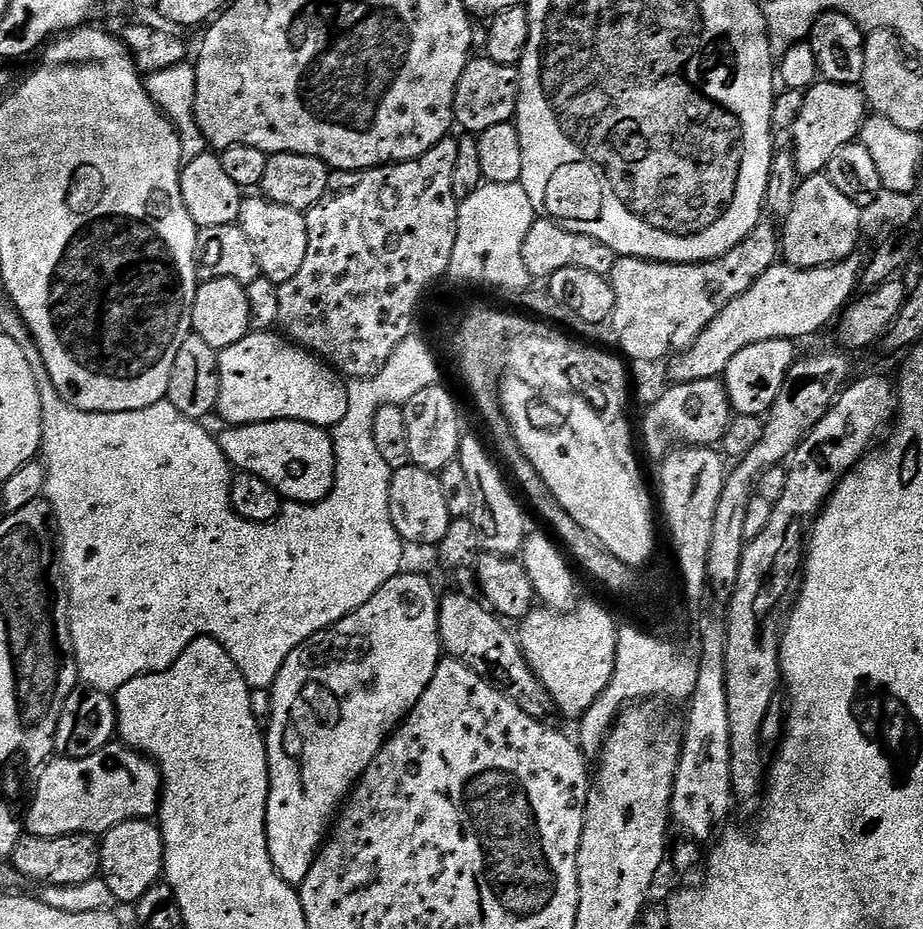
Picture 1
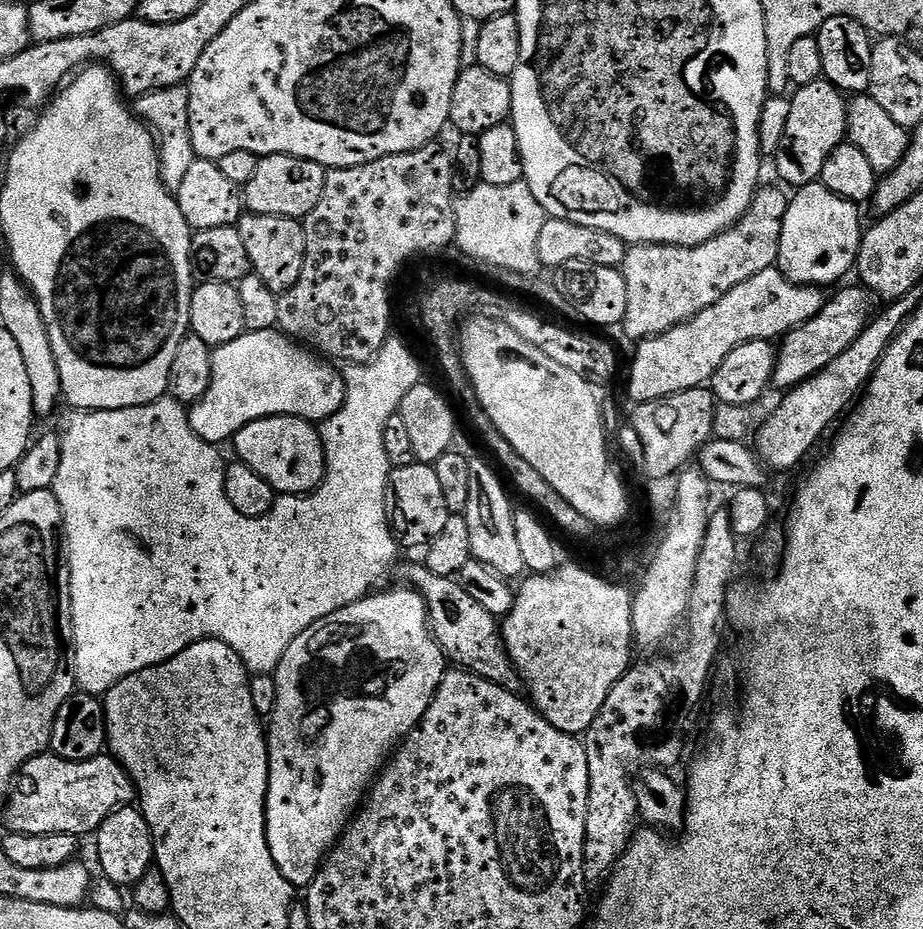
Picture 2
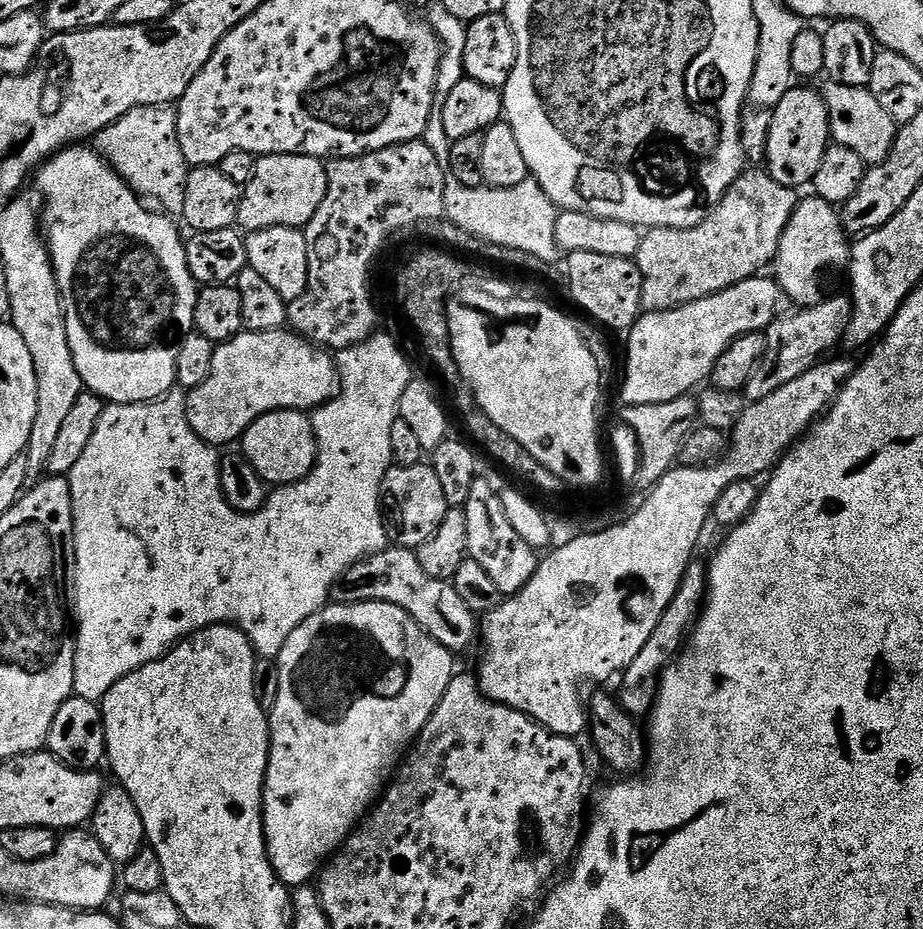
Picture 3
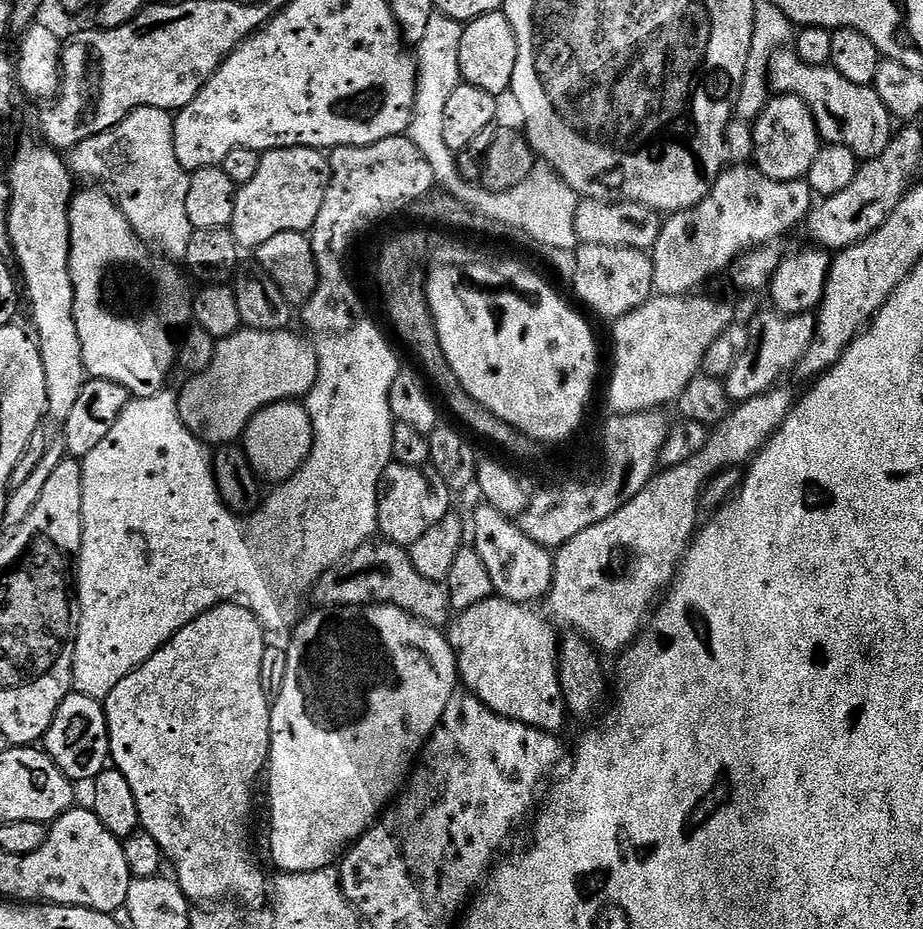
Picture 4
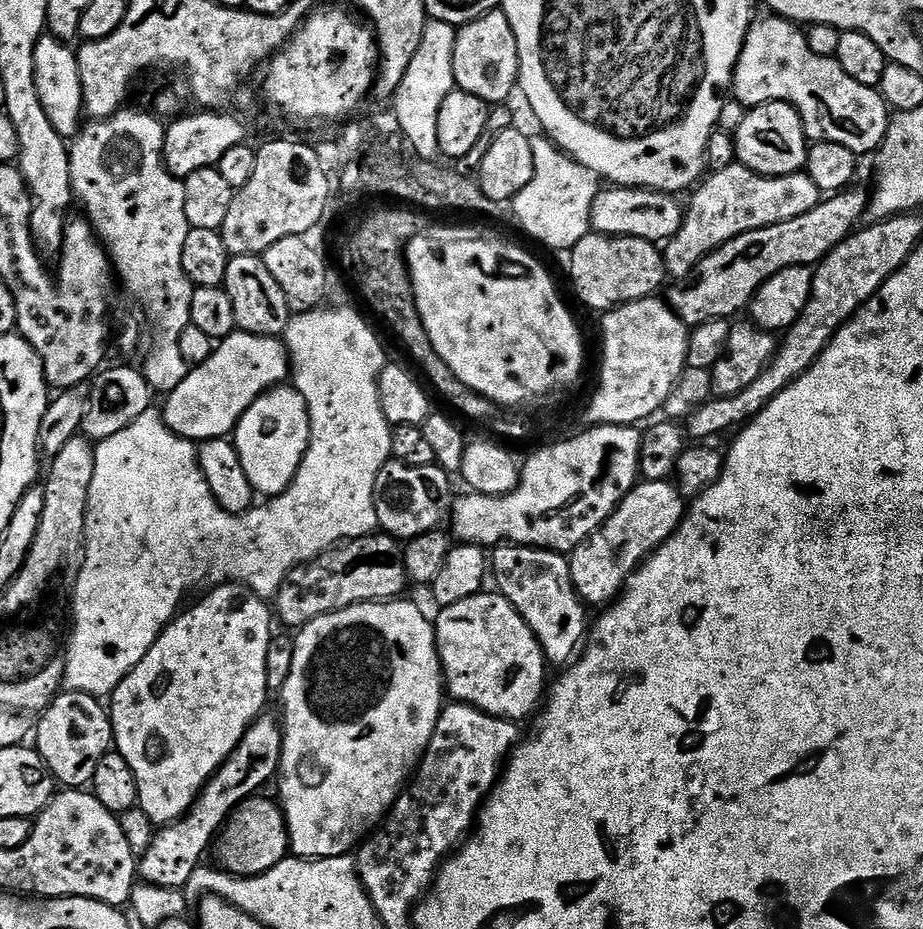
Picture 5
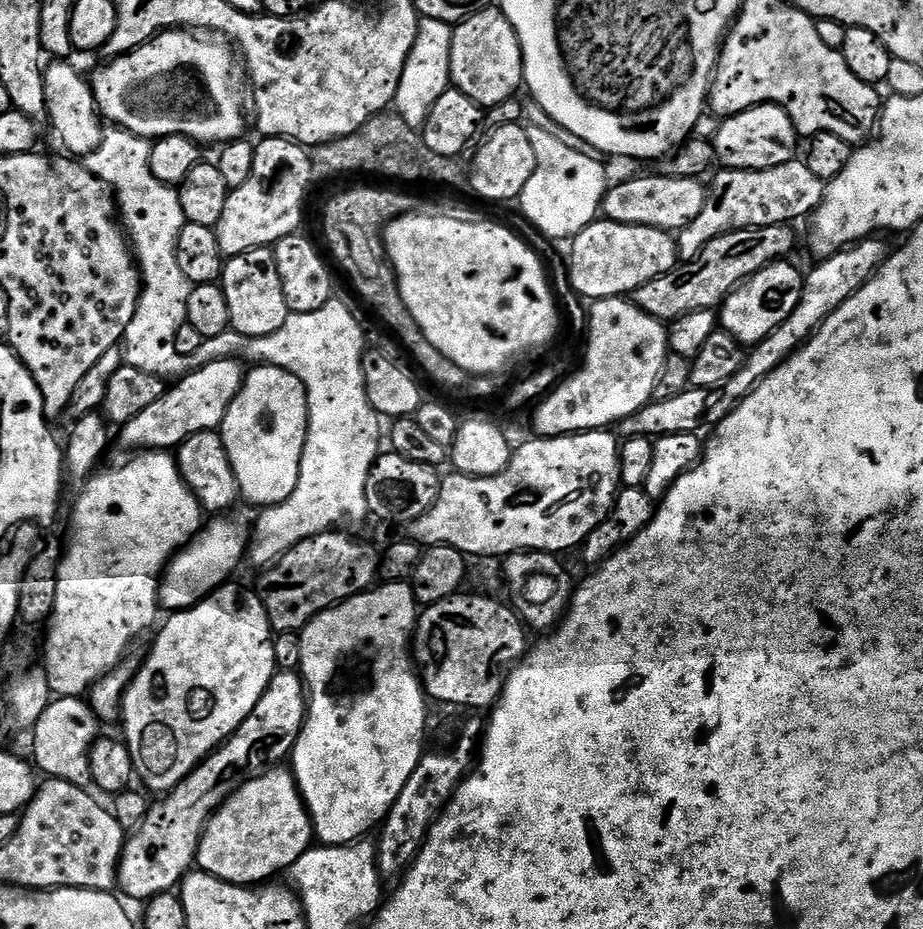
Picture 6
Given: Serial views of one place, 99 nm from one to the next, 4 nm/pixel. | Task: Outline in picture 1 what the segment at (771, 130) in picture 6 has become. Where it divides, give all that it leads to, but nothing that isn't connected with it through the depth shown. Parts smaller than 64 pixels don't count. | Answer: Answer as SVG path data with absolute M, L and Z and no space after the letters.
M821 79L807 89L804 92L802 111L798 114L798 123L794 126L790 149L801 177L821 175L837 150L842 150L842 146L853 143L859 137L860 127L869 112L863 87Z

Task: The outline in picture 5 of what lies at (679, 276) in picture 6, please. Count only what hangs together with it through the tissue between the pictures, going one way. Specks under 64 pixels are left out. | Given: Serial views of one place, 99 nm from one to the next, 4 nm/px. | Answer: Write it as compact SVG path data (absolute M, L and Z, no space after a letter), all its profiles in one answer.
M849 187L847 190L829 195L827 198L821 199L818 206L814 206L814 210L810 210L806 214L798 214L798 218L790 218L790 222L778 222L769 228L759 228L758 230L750 230L746 234L742 234L738 238L734 238L730 242L726 242L718 250L714 250L696 267L696 271L692 273L687 282L677 283L676 288L672 288L666 295L666 302L672 307L672 311L680 317L681 320L689 325L695 326L704 324L707 320L722 320L732 318L735 312L740 312L749 307L752 299L755 298L760 287L770 278L774 278L774 274L778 274L787 268L799 268L801 266L815 266L821 260L825 260L837 246L853 232L861 227L864 212L869 211L870 196L866 191Z

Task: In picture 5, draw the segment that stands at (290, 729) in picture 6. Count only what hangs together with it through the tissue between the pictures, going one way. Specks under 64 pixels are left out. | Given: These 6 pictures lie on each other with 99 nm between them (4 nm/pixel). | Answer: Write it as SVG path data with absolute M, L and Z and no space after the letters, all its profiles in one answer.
M268 714L248 729L242 742L232 752L232 757L217 770L215 776L204 785L197 801L192 805L188 815L181 816L175 824L164 826L157 831L150 850L139 857L138 876L143 883L162 886L163 888L184 889L190 882L190 874L201 867L204 851L213 847L218 833L228 821L232 811L245 800L255 797L256 792L271 776L275 777L280 770L282 742L284 733L279 719L271 720Z

